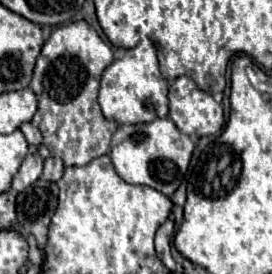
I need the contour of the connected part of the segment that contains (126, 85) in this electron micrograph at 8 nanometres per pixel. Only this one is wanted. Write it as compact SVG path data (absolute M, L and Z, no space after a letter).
M150 38L136 48L126 50L122 60L114 60L102 74L98 104L108 120L118 124L142 124L168 116L168 82L162 78L156 58L156 48Z

